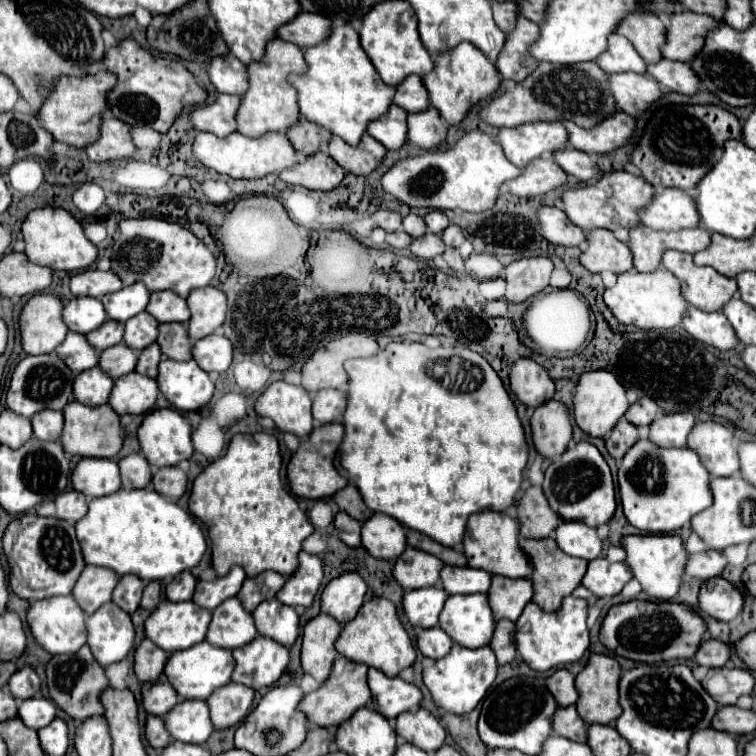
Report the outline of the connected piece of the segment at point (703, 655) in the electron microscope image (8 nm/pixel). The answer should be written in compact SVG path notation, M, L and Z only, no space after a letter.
M714 638L704 640L694 658L700 666L708 666L708 668L726 666L730 662L730 644L714 640Z

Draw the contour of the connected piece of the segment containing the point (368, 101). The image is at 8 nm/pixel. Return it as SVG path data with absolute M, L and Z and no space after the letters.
M350 24L332 26L324 42L304 50L304 60L308 68L302 74L290 74L288 78L298 92L300 114L356 146L366 124L386 114L392 104L392 94L396 92L394 86L390 88L380 80L360 46L358 32Z

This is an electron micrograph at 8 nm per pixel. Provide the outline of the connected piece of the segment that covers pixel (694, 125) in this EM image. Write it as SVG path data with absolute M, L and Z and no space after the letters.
M654 104L644 116L644 128L630 162L654 188L694 190L696 182L720 160L724 142L740 138L740 122L722 106L714 104Z

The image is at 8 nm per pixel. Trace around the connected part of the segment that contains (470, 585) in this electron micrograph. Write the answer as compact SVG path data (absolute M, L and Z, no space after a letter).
M444 566L440 572L442 576L442 588L448 594L476 594L476 592L488 592L492 584L492 574L476 568L458 568L458 566Z

